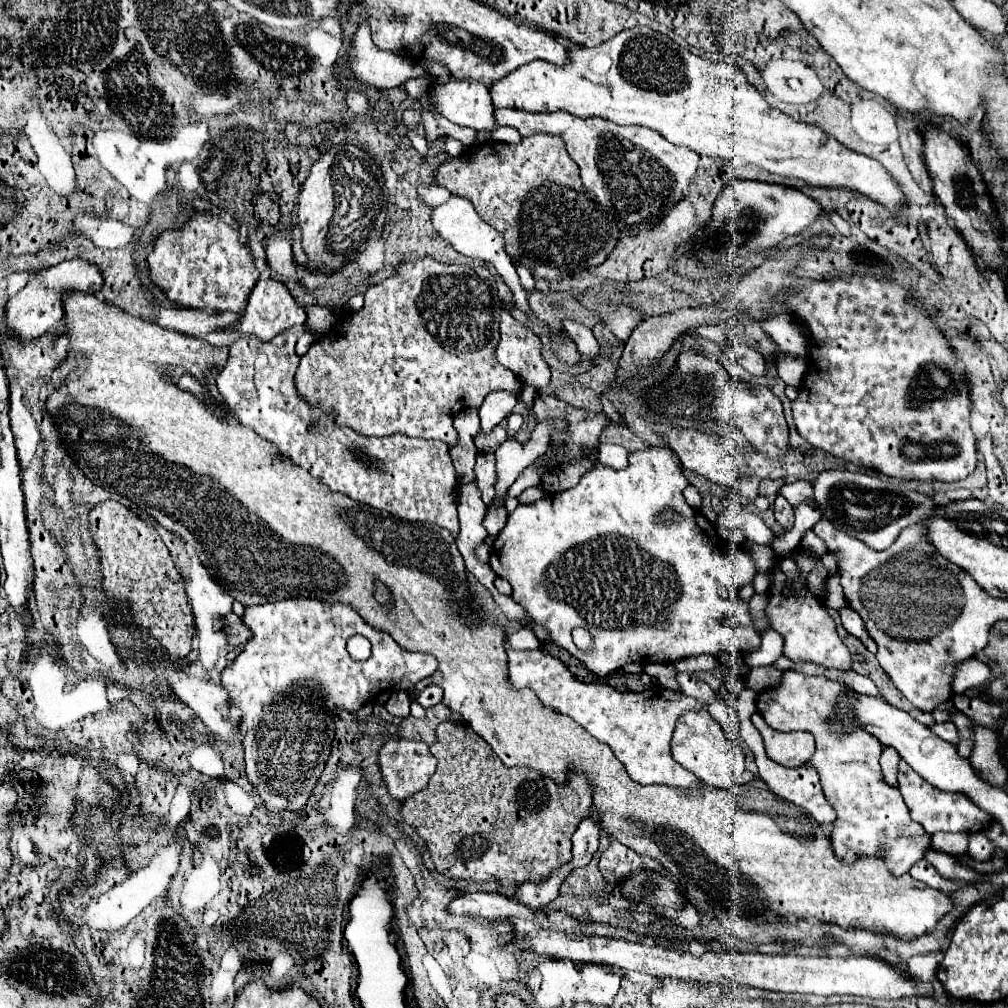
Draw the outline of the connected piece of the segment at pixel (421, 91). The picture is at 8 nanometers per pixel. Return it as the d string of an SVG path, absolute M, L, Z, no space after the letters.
M423 77L409 79L405 83L405 89L411 97L425 97L425 91L429 91L429 79L423 79Z

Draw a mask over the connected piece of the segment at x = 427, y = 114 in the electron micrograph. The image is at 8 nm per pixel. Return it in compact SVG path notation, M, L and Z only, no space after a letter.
M423 109L421 123L423 123L423 127L425 127L425 139L427 139L429 145L433 145L433 143L435 143L439 137L443 137L443 135L455 137L455 139L459 139L463 145L471 145L471 143L475 141L475 135L477 135L473 129L465 131L463 127L449 123L443 115L437 115L435 111L429 111L429 109Z

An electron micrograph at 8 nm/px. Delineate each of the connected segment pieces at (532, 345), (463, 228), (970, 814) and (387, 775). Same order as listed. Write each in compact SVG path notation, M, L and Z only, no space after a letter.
M503 303L503 313L501 313L501 341L495 349L495 355L497 355L497 361L511 369L517 379L521 379L525 385L531 385L535 387L537 391L543 391L549 381L551 381L551 369L549 365L545 363L543 355L541 355L541 339L523 323L519 323L513 315L511 315L511 309L513 309L513 303Z
M451 195L443 205L433 209L433 217L431 219L433 219L433 225L435 225L437 233L445 241L449 241L461 255L467 255L467 257L491 263L499 271L499 275L505 279L509 289L513 291L513 299L515 299L515 305L519 307L519 311L523 311L529 319L533 317L533 311L531 311L531 307L527 303L527 295L525 295L525 291L523 291L523 287L519 283L519 275L517 275L517 271L515 271L515 267L511 263L511 257L505 251L503 237L477 215L477 211L473 209L473 205L467 199L463 199L459 195Z
M903 759L899 761L899 773L897 773L897 781L899 781L899 791L905 799L905 803L911 809L911 819L921 823L923 829L933 835L939 831L949 831L949 833L973 833L973 831L983 831L991 825L991 815L987 811L981 811L981 807L977 807L967 795L961 793L945 793L939 791L937 787L933 787L931 783L927 783L921 775L917 775Z
M391 739L379 751L379 765L389 793L395 799L405 801L427 787L437 759L423 741Z

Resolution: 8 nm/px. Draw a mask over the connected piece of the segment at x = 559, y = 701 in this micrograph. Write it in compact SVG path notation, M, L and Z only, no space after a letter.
M507 649L509 681L513 687L529 687L547 707L573 717L595 739L607 743L617 759L627 767L627 773L637 783L665 783L671 787L693 787L699 779L683 769L671 757L671 735L679 715L687 709L697 709L697 699L667 689L647 689L643 693L617 691L601 683L585 683L577 679L561 659L543 651Z

